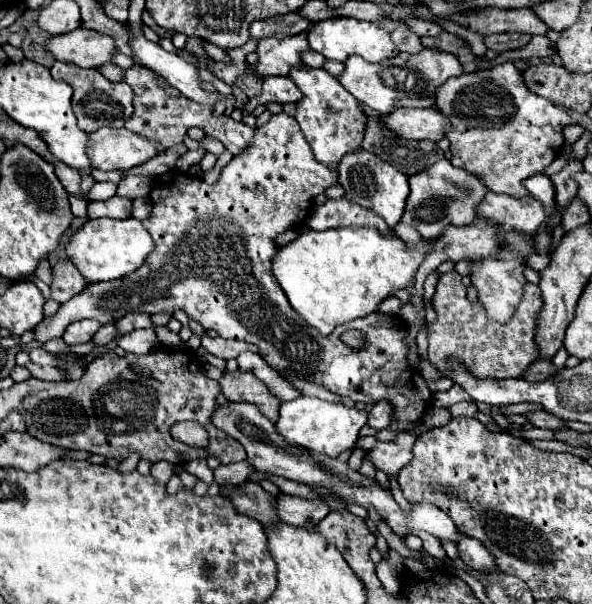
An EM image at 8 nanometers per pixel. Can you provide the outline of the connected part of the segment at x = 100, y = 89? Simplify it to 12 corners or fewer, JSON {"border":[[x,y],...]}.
{"border":[[54,62],[50,72],[74,90],[84,132],[122,128],[132,88],[98,70]]}

